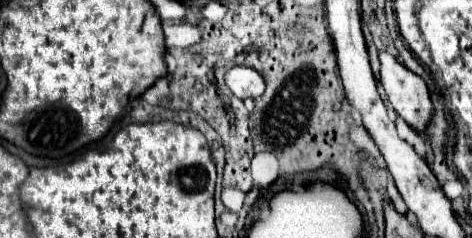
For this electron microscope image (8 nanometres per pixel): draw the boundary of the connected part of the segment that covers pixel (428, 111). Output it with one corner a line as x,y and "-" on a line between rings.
386,50
380,52
380,84
388,96
388,102
412,128
424,132
432,118
432,102
426,82
402,66

